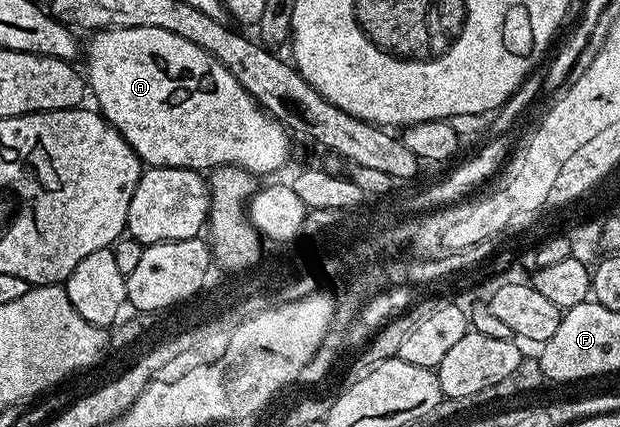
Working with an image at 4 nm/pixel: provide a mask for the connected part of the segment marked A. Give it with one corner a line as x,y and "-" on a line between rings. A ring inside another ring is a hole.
106,27
90,39
89,48
83,51
83,59
85,55
89,62
88,90
92,98
97,98
99,114
135,149
142,164
186,167
202,173
215,167
242,167
264,177
288,161
290,132
278,119
270,117
207,49
199,49
187,37
167,33
167,29

